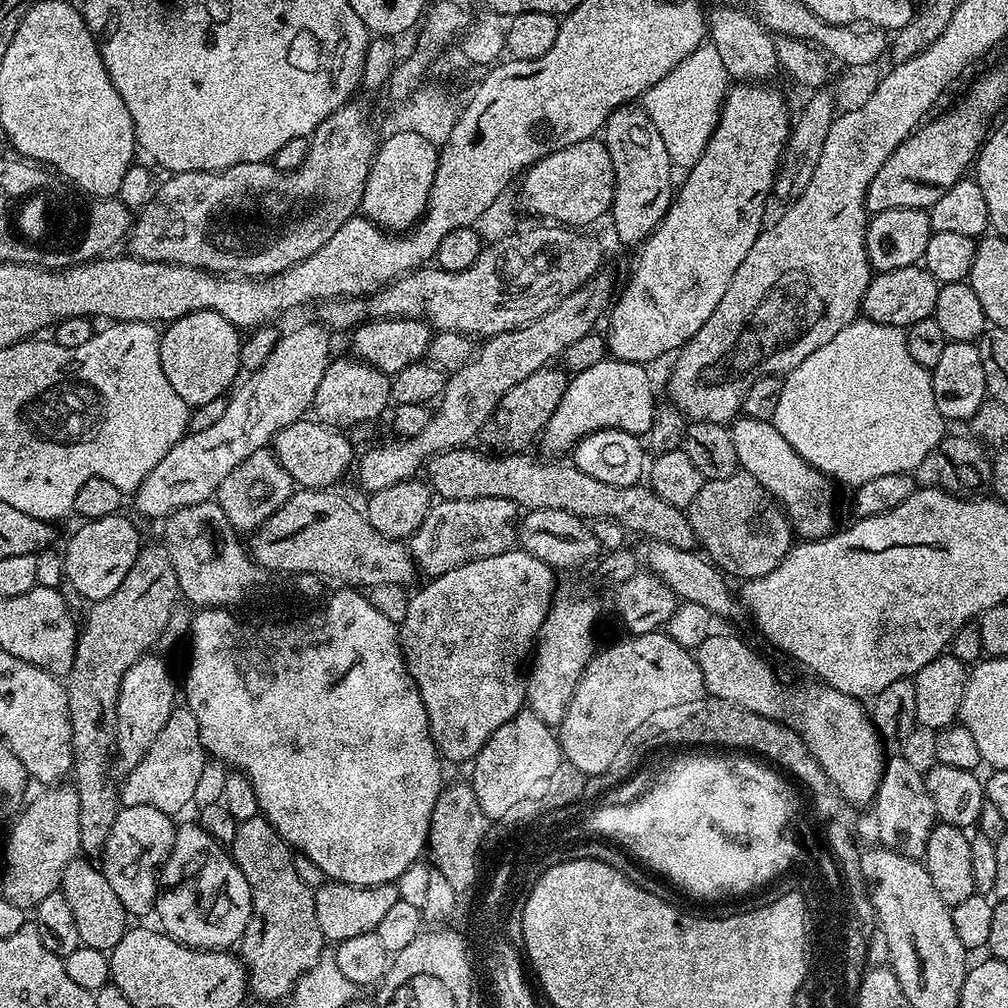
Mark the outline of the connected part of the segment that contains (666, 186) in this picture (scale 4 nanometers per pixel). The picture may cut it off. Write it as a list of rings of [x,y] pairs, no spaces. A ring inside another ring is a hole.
[[[636,102],[624,104],[608,115],[602,139],[614,166],[616,183],[610,209],[612,228],[622,243],[643,245],[664,220],[674,199],[674,165],[670,154],[666,154],[666,142],[662,142],[658,126],[650,122],[647,110]]]

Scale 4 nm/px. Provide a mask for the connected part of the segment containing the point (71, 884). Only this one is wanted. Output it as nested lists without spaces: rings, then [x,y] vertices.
[[[84,858],[70,861],[60,876],[58,890],[64,895],[74,914],[78,938],[83,947],[108,954],[114,946],[118,946],[118,942],[122,942],[125,932],[130,927],[130,917],[125,912],[122,902],[118,902],[114,889],[110,887],[110,882],[106,882],[103,871],[97,865],[95,868],[94,865],[87,864]]]

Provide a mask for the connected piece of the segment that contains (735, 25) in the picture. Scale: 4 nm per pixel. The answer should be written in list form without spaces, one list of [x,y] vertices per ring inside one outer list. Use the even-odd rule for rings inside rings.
[[[716,4],[706,16],[706,36],[718,50],[719,56],[722,57],[722,66],[726,66],[729,77],[736,82],[768,82],[771,76],[775,74],[776,67],[781,67],[782,56],[776,53],[776,44],[773,33],[769,32],[767,27],[755,15],[751,16],[748,12],[743,12],[740,8],[731,8],[728,4]]]

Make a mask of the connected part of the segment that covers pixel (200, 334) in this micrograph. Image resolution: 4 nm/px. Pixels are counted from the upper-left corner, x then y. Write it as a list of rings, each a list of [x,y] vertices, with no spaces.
[[[191,312],[165,328],[168,329],[163,329],[160,338],[162,374],[166,374],[166,382],[174,386],[174,394],[178,394],[182,402],[198,408],[225,395],[237,383],[236,375],[242,372],[242,336],[226,317],[217,312]]]

